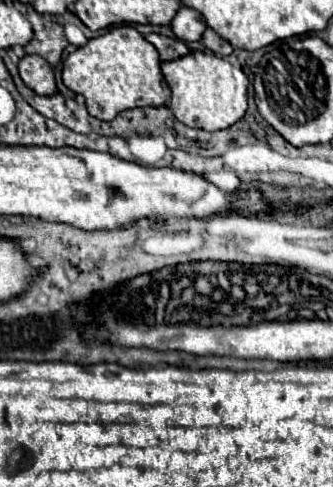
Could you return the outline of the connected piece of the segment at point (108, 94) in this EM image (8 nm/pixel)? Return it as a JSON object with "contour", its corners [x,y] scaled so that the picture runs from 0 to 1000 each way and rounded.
{"contour":[[[393,51],[339,55],[315,72],[267,80],[261,92],[207,109],[189,129],[189,170],[219,191],[249,195],[261,228],[303,248],[333,248],[363,228],[405,224],[405,220],[483,220],[483,216],[502,216],[514,203],[514,183],[483,154],[483,121],[471,101]]]}

